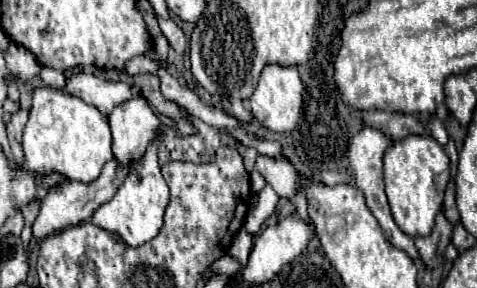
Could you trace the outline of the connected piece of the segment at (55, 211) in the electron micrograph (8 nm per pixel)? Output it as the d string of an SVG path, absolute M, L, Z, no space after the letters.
M108 161L100 173L100 177L92 183L82 183L82 181L70 181L66 185L60 185L60 187L54 187L48 197L42 201L40 205L40 211L38 211L38 217L32 225L32 233L36 239L42 239L46 235L54 235L70 225L78 225L82 221L88 221L94 213L94 209L98 209L104 201L110 201L116 193L116 189L122 185L124 181L124 175L126 169L118 163L118 161Z

